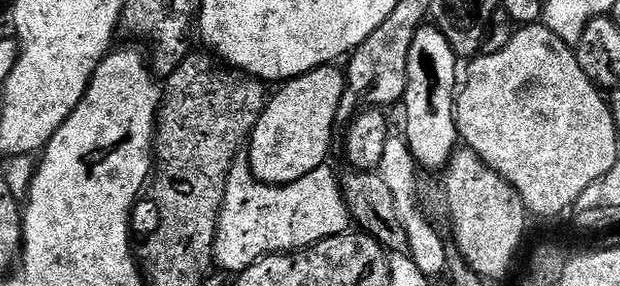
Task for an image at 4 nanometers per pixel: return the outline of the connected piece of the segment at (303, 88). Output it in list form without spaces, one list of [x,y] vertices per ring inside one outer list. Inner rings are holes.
[[[329,64],[300,74],[297,78],[285,81],[279,87],[281,90],[269,97],[268,105],[265,106],[246,147],[249,168],[252,169],[253,176],[258,182],[270,186],[290,185],[329,161],[328,149],[332,146],[332,130],[337,129],[336,113],[344,95],[346,81],[345,71],[335,70],[336,68],[335,65]]]

